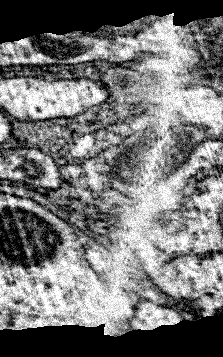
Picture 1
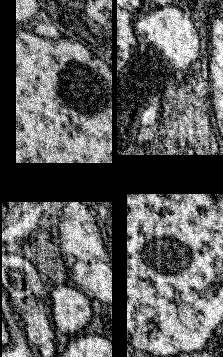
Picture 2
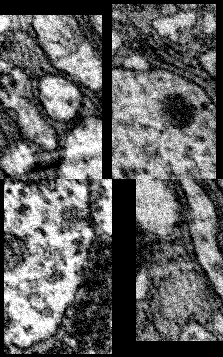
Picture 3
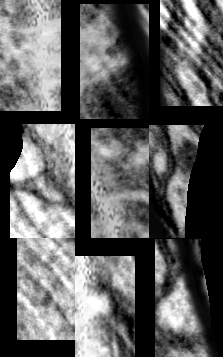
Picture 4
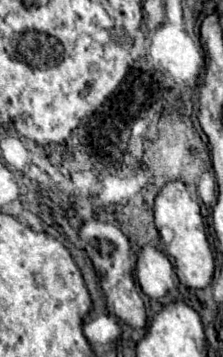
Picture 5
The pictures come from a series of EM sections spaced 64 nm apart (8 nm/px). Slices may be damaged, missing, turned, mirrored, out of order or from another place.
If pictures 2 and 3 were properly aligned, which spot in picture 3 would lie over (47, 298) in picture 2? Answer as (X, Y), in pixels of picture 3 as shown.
(40, 96)

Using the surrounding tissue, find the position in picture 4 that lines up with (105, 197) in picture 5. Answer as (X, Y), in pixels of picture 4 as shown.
(135, 160)

